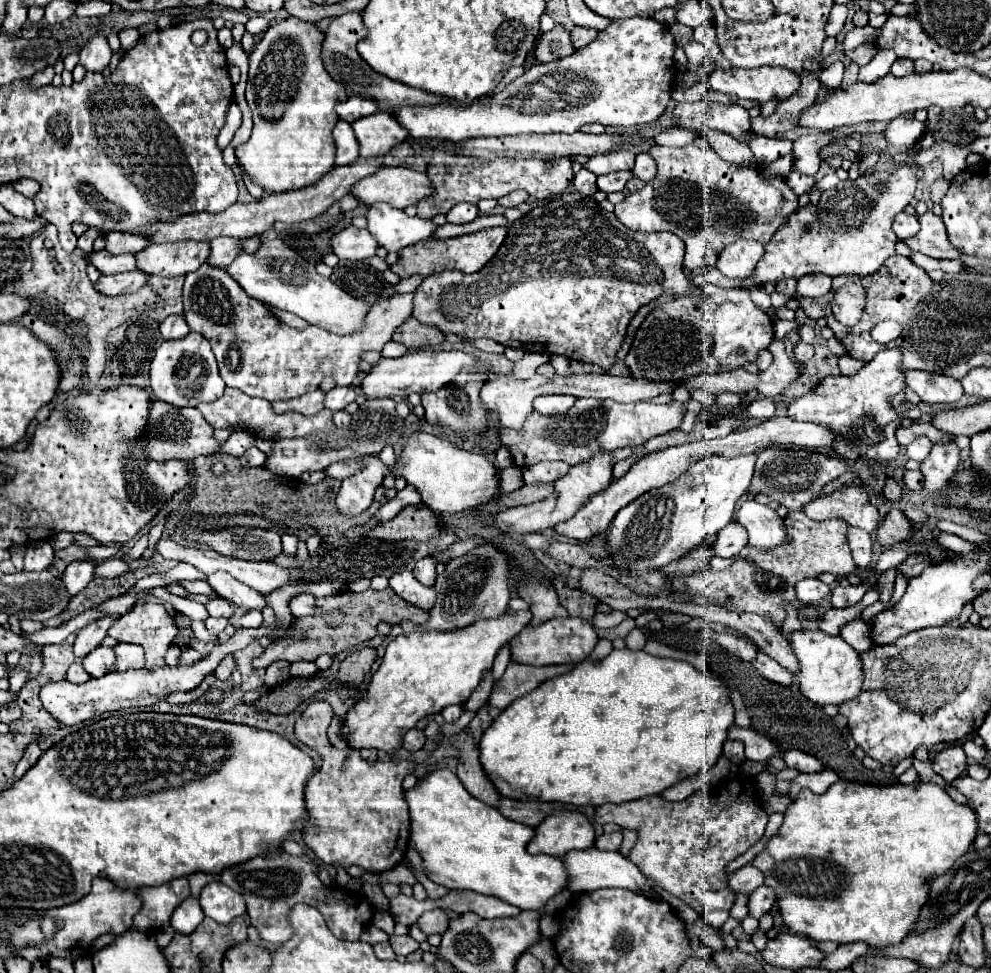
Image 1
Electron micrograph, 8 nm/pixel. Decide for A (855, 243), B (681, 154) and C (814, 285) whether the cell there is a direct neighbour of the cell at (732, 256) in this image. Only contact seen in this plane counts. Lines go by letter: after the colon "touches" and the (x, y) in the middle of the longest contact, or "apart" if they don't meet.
A: touches (757, 262)
B: touches (736, 241)
C: apart

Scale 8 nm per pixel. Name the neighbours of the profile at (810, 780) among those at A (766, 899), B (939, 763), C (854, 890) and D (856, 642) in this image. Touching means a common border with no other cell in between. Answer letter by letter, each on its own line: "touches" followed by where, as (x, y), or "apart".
A: apart
B: apart
C: touches (814, 791)
D: apart

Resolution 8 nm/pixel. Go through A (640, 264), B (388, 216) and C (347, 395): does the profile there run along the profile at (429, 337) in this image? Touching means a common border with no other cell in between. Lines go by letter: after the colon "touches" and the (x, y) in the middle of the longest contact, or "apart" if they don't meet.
A: touches (428, 325)
B: apart
C: apart

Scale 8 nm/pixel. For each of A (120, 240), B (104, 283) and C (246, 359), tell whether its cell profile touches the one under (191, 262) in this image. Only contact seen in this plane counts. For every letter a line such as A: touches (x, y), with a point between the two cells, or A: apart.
A: touches (143, 250)
B: touches (142, 271)
C: touches (196, 269)

